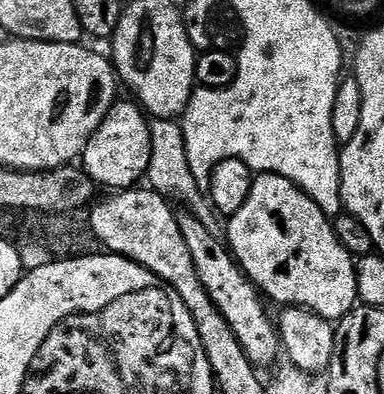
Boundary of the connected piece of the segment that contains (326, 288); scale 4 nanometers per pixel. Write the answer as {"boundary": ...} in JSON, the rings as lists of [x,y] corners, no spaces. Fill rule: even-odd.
{"boundary":[[[261,173],[254,178],[251,193],[247,193],[247,201],[243,201],[243,209],[228,216],[227,246],[253,284],[280,305],[306,307],[308,311],[330,321],[344,319],[358,306],[354,256],[341,244],[339,237],[335,237],[330,216],[323,214],[312,197],[283,177]]]}

